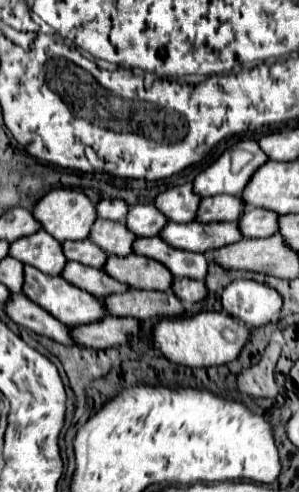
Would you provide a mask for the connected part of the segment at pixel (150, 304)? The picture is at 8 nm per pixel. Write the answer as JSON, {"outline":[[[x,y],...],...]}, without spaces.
{"outline":[[[128,289],[118,295],[102,299],[106,313],[116,317],[134,317],[146,321],[150,317],[176,317],[182,315],[182,303],[172,291],[138,291]]]}

